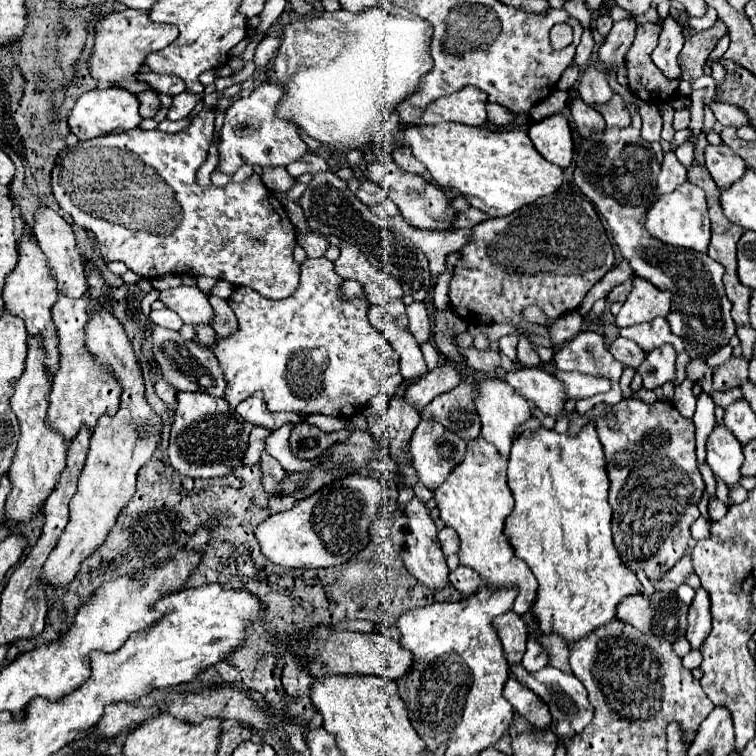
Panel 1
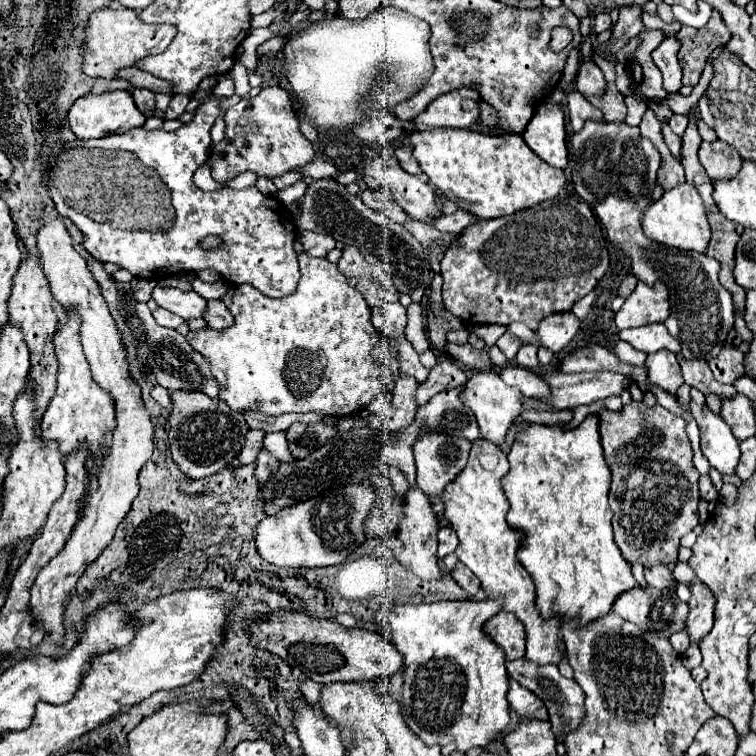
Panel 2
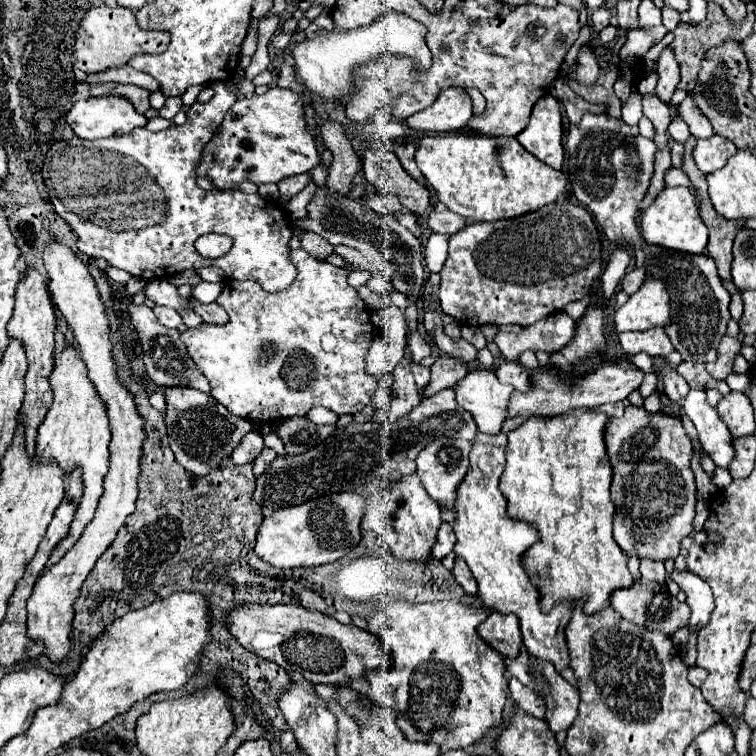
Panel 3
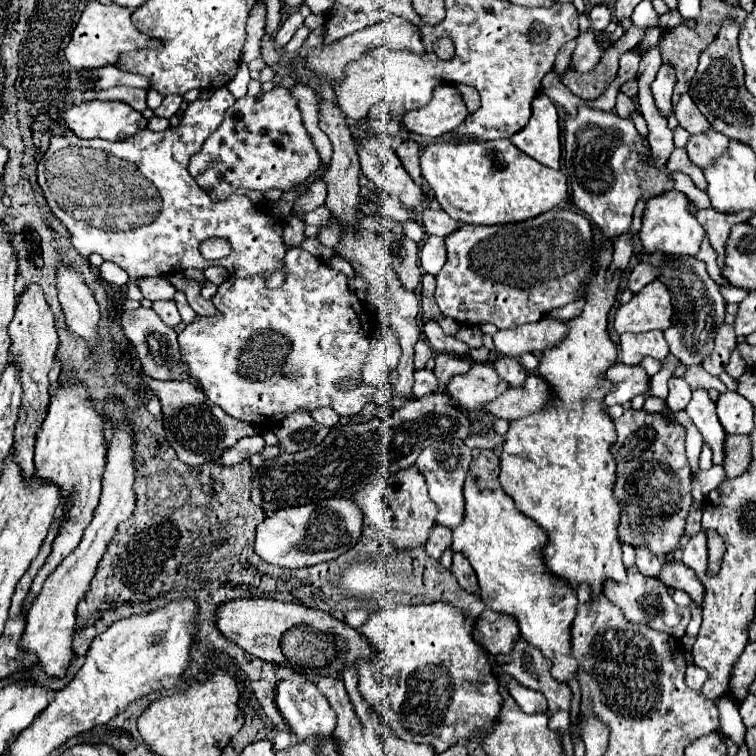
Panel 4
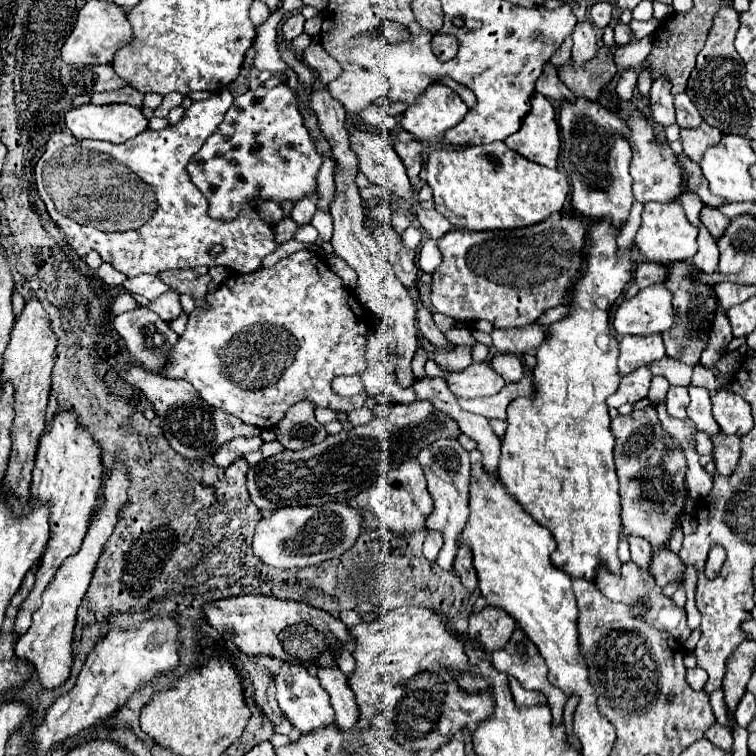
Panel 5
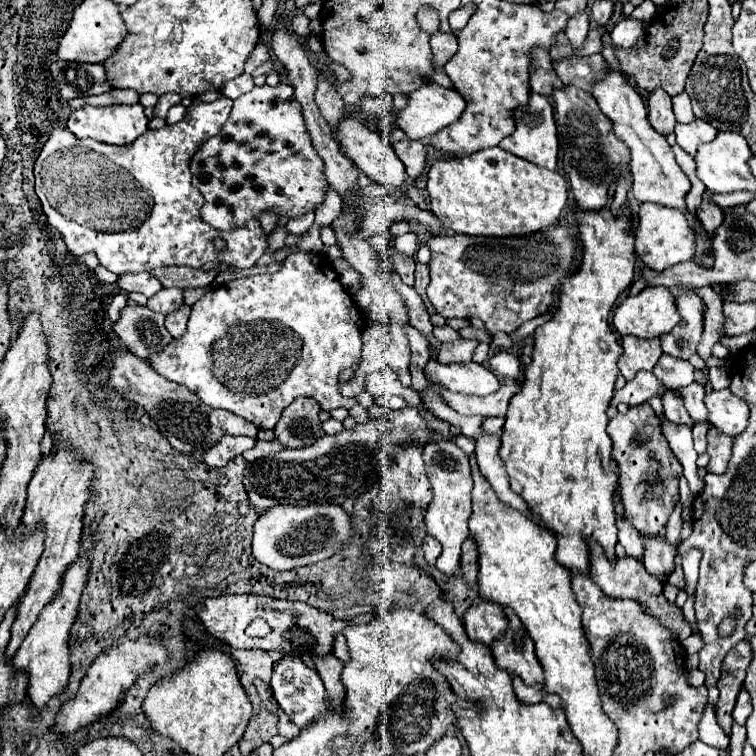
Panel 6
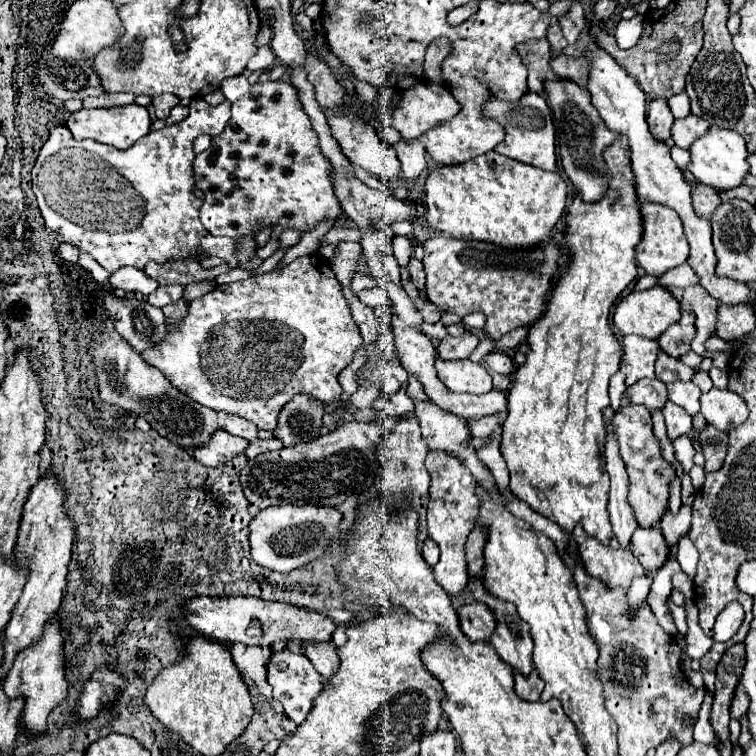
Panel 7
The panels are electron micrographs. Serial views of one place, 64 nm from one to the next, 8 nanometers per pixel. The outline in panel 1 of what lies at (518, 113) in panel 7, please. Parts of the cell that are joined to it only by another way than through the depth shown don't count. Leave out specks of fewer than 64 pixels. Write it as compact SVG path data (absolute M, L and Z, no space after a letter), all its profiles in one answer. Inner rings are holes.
M558 112L550 114L532 126L528 126L528 136L534 144L534 148L552 164L566 168L570 166L572 154L574 154L574 142L572 142L572 130L568 120Z

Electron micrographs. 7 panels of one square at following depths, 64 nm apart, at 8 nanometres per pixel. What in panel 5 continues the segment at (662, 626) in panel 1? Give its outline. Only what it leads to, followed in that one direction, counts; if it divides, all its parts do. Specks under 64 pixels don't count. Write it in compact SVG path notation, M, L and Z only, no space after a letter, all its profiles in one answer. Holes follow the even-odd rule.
M624 562L620 568L620 574L612 574L606 568L598 568L594 584L598 586L598 590L612 602L624 602L632 608L632 612L636 612L636 616L644 616L644 620L648 620L654 628L666 630L668 634L672 634L676 640L686 642L690 636L690 628L686 624L686 610L678 608L670 598L666 598L662 594L662 588L652 580L652 574L648 574L644 568L640 568L634 562Z

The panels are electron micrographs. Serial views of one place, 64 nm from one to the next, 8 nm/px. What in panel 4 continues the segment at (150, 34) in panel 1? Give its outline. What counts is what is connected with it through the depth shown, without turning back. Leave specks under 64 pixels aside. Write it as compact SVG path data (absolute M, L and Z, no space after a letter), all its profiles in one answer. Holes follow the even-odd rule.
M90 2L78 24L76 30L72 32L72 38L64 50L66 60L76 66L76 68L100 68L100 66L108 66L108 64L116 64L118 56L130 50L138 50L138 48L152 48L160 44L158 40L150 40L146 38L142 32L136 30L136 26L130 20L130 10L118 4L100 4L100 2Z

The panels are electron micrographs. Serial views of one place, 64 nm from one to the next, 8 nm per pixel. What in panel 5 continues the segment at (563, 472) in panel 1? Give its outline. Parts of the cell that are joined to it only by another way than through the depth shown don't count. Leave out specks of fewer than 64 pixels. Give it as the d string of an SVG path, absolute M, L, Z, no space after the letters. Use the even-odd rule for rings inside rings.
M608 216L592 220L588 228L590 252L588 264L574 288L570 290L570 312L546 326L546 338L538 346L536 366L532 368L534 392L524 398L516 398L508 406L508 428L502 440L500 454L500 480L506 486L508 494L514 496L520 506L546 526L554 540L556 550L552 552L552 562L556 568L564 570L572 578L592 580L596 570L604 564L610 572L620 572L620 560L616 556L620 540L620 496L618 496L618 478L614 472L614 436L610 432L610 416L606 398L616 392L620 384L620 374L616 368L618 360L618 340L610 332L608 310L614 306L626 284L632 280L632 256L630 250L618 252L616 238L620 228L612 226Z

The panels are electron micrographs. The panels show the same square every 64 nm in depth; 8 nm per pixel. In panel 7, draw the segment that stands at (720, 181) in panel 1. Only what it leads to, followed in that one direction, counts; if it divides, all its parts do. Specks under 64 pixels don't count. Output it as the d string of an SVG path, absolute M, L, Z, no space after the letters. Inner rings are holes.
M690 114L686 118L678 118L672 124L672 140L676 142L676 146L688 150L692 140L700 138L708 130L708 126L710 124L704 118L698 118L694 114Z

